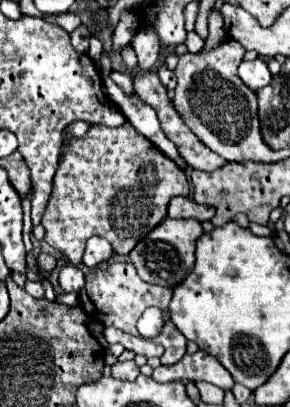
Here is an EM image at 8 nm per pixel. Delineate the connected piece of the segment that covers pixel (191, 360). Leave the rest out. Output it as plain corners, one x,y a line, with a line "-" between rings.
197,351
193,355
185,353
181,361
173,363
173,365
161,365
153,371
153,379
157,383
167,383
172,381
209,381
213,385
224,391
231,390
235,381
231,377
231,373
209,353
205,351

